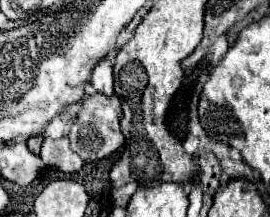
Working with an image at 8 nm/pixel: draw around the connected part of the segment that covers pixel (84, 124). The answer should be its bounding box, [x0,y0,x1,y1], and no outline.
[69,94,125,162]

